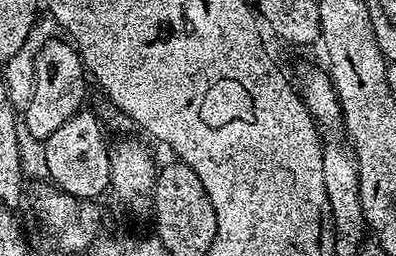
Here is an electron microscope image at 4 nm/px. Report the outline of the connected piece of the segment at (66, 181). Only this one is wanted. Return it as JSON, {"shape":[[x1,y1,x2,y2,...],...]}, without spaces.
{"shape":[[94,111,78,112,65,126,61,126,43,141,45,146,45,166,47,176,60,192,76,196,78,200,95,200,111,187,111,167,109,166,109,140,105,129]]}

